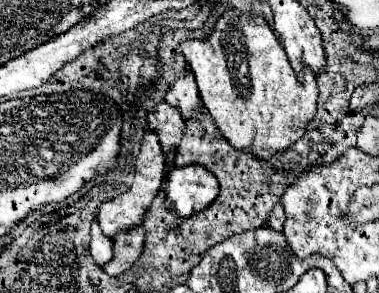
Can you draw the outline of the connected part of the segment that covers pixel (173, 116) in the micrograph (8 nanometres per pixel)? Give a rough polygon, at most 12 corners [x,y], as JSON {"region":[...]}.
{"region":[[162,102],[148,114],[148,128],[164,154],[180,146],[184,120]]}

